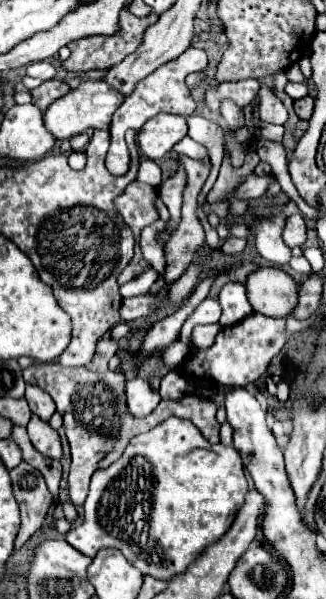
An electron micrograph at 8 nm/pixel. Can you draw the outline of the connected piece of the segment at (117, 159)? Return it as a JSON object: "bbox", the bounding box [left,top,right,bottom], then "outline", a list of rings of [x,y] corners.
{"bbox":[107,47,209,175],"outline":[[[189,47],[177,59],[161,65],[149,77],[145,77],[143,81],[139,81],[139,85],[135,87],[135,91],[129,97],[125,97],[125,101],[121,103],[121,107],[113,113],[111,127],[109,127],[111,147],[109,147],[109,153],[107,153],[107,169],[113,175],[123,175],[129,169],[129,153],[127,153],[127,145],[125,145],[125,139],[123,139],[123,135],[125,135],[127,129],[139,131],[145,125],[145,121],[149,121],[151,117],[155,117],[159,113],[173,113],[173,115],[183,115],[183,117],[193,115],[193,111],[195,111],[197,105],[191,99],[191,93],[189,93],[189,89],[185,85],[185,77],[189,73],[193,73],[193,71],[203,71],[207,67],[207,63],[209,63],[207,61],[207,53],[203,49]]]}

